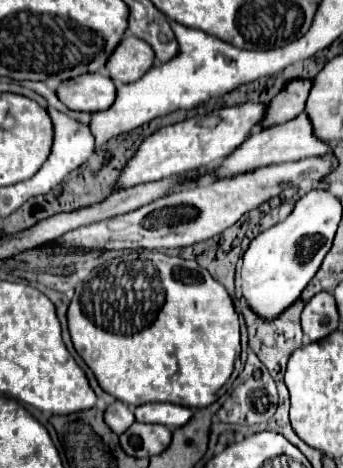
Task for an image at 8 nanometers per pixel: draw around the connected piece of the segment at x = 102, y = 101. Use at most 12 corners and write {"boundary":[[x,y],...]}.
{"boundary":[[95,72],[65,80],[55,94],[71,110],[115,102],[115,84]]}

